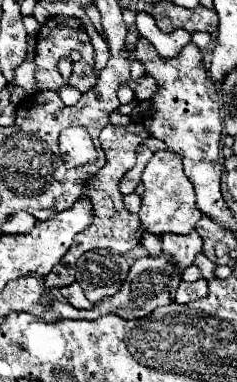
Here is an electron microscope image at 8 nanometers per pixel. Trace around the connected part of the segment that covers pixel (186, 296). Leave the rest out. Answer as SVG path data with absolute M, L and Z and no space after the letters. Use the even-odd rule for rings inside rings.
M201 277L201 279L195 281L195 283L181 281L181 285L179 285L179 289L177 289L175 301L183 305L183 303L197 301L197 299L201 299L201 297L205 297L205 295L207 295L207 281Z

